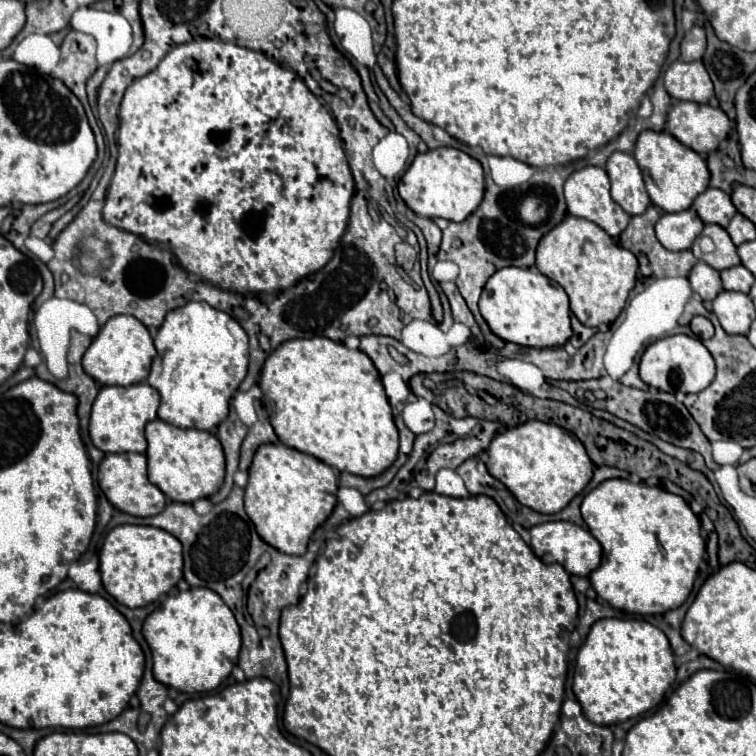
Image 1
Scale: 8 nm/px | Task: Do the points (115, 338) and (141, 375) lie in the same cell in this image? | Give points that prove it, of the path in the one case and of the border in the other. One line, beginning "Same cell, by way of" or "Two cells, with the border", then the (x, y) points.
Same cell, by way of (127, 350)

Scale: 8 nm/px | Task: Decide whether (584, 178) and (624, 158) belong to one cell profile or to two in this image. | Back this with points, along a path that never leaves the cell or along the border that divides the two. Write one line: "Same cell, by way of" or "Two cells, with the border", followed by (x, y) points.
Two cells, with the border (604, 168), (610, 179), (610, 194), (613, 201), (618, 203), (623, 208), (623, 211), (631, 216)

